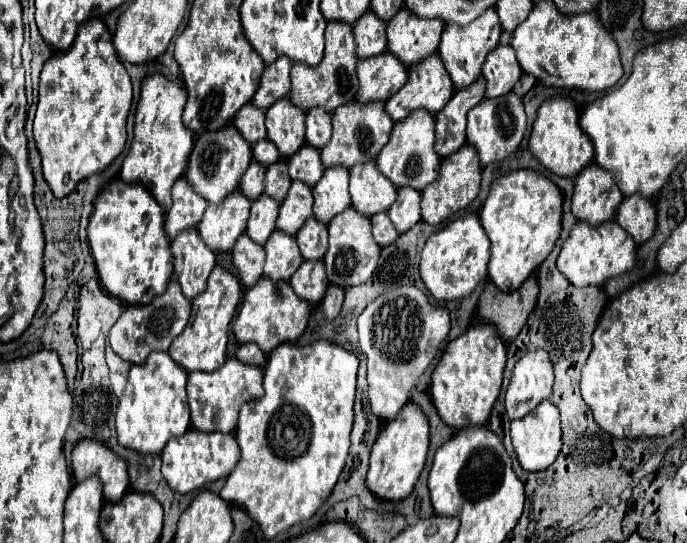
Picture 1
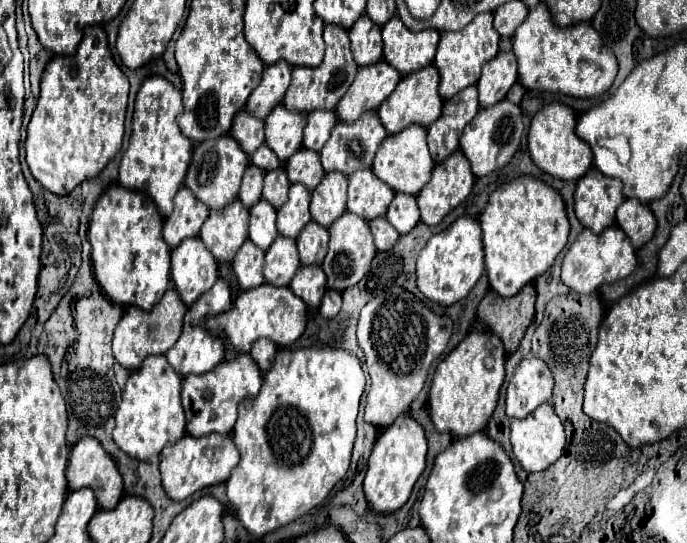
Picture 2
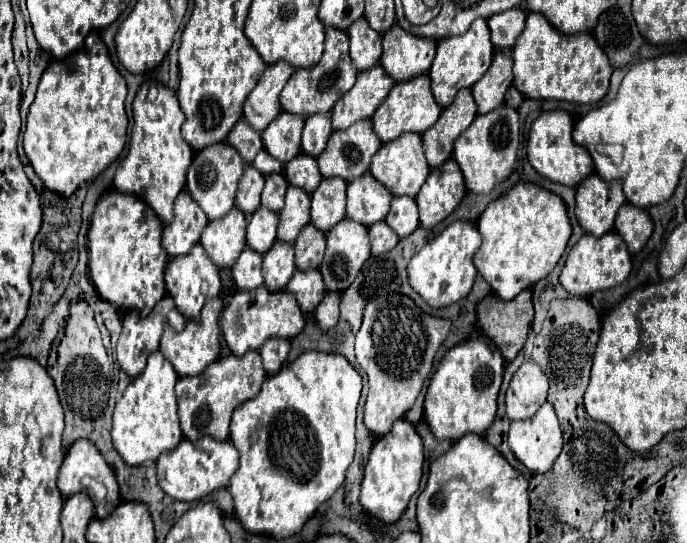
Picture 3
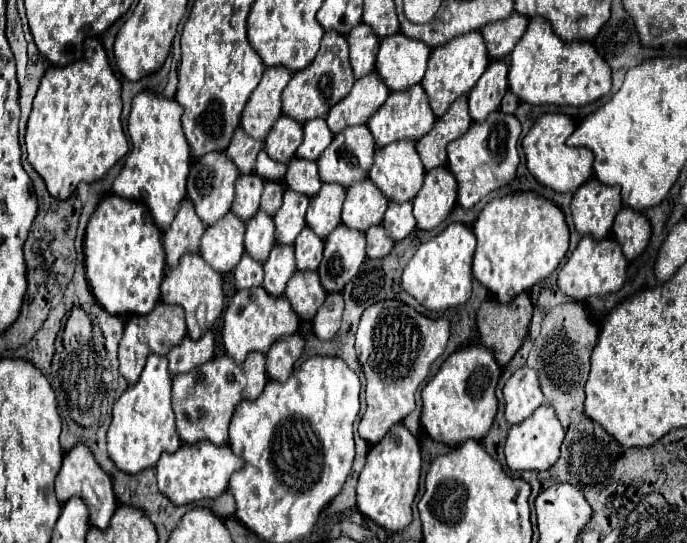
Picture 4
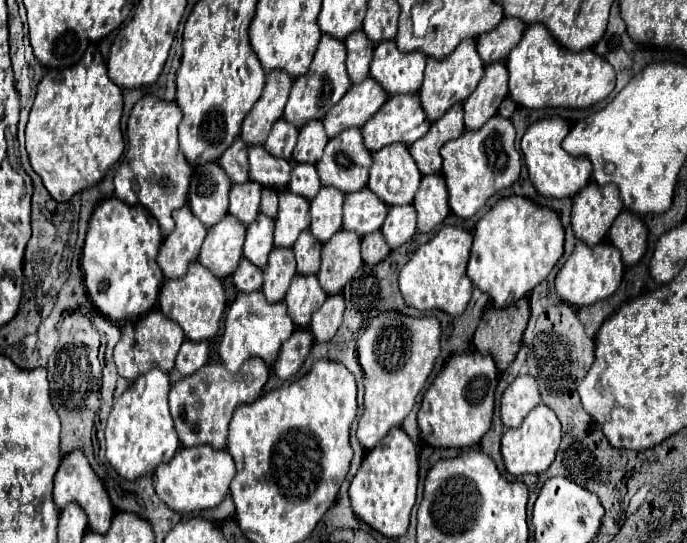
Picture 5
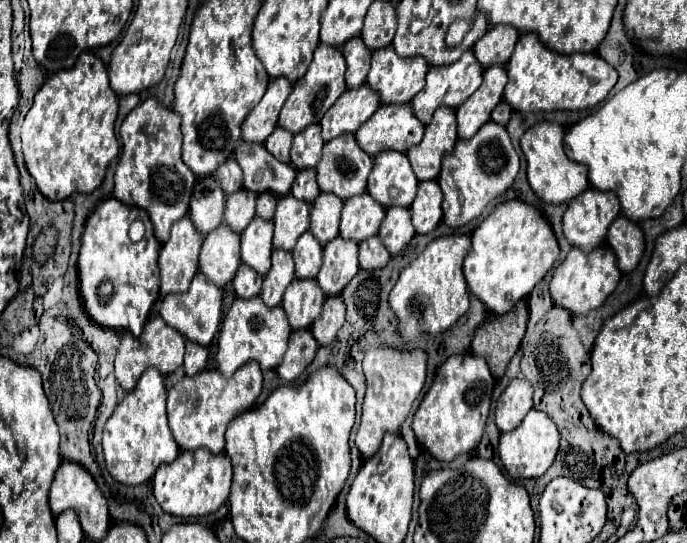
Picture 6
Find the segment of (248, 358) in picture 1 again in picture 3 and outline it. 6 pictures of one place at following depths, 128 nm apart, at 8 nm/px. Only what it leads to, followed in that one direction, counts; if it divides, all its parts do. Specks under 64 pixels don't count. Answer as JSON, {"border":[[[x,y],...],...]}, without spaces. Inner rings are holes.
{"border":[[[284,338],[266,340],[260,346],[260,356],[262,356],[262,362],[264,362],[266,374],[274,374],[282,368],[282,364],[288,358],[288,350],[290,350],[290,340],[284,340]]]}

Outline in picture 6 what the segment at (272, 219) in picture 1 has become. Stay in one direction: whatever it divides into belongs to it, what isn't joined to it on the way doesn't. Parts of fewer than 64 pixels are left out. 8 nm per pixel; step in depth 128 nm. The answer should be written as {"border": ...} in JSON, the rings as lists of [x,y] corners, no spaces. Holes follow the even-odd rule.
{"border":[[[258,216],[242,232],[242,252],[240,252],[242,262],[262,276],[270,270],[272,234],[274,234],[272,220],[260,220]]]}

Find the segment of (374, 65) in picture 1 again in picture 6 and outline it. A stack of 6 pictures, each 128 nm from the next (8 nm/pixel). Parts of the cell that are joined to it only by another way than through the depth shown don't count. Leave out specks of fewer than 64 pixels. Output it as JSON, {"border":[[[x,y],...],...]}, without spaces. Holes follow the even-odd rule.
{"border":[[[362,84],[360,88],[348,88],[340,100],[324,114],[320,120],[322,138],[324,142],[344,134],[344,132],[356,132],[380,106],[380,96],[368,88],[368,84]]]}

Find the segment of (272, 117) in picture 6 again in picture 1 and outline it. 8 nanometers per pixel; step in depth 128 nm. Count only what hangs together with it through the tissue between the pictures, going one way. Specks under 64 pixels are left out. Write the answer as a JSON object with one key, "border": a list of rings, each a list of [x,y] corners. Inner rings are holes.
{"border":[[[280,56],[276,62],[268,64],[264,68],[260,88],[256,90],[252,104],[266,110],[278,98],[284,98],[290,92],[290,68],[292,68],[292,60],[288,60],[286,56]]]}

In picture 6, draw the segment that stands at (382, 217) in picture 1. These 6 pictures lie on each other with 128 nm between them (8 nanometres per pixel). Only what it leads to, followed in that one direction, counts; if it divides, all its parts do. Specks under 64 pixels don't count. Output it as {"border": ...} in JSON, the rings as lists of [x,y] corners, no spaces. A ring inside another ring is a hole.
{"border":[[[372,236],[360,242],[360,268],[376,270],[386,266],[388,260],[390,260],[390,254],[378,236]]]}

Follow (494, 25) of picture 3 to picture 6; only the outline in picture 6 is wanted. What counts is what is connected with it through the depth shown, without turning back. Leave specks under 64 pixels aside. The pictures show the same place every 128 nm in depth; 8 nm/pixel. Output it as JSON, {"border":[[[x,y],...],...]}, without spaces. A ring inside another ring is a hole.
{"border":[[[492,26],[484,38],[480,38],[476,44],[474,44],[474,54],[478,58],[478,62],[484,66],[484,68],[490,68],[494,64],[508,64],[510,56],[512,56],[512,50],[516,46],[516,40],[518,40],[518,32],[516,28],[512,26]]]}

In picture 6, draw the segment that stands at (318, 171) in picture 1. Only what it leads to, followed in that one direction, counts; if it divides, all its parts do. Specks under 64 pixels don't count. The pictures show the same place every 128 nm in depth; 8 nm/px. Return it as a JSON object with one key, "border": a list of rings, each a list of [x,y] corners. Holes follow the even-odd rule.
{"border":[[[302,168],[296,172],[294,184],[292,184],[292,194],[300,200],[306,200],[308,204],[312,204],[316,200],[316,196],[320,194],[320,188],[316,184],[316,172],[312,168]]]}

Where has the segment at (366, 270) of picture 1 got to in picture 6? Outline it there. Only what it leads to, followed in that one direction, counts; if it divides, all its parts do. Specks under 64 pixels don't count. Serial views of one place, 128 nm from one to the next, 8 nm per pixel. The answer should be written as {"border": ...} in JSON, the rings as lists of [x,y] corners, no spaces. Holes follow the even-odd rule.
{"border":[[[336,236],[324,246],[324,262],[316,276],[326,296],[338,296],[358,272],[358,242]]]}

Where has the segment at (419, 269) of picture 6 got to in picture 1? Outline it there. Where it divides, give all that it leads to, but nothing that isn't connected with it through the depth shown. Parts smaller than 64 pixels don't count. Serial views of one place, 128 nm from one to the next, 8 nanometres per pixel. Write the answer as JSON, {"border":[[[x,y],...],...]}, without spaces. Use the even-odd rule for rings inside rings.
{"border":[[[468,212],[426,240],[420,258],[420,276],[436,300],[460,300],[466,298],[478,286],[478,282],[488,278],[488,260],[490,240],[480,224],[478,214]]]}

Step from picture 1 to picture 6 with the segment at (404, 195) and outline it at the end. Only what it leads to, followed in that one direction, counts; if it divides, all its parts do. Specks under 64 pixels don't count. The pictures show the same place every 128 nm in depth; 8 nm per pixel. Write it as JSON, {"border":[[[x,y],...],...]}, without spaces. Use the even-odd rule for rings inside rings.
{"border":[[[388,208],[386,218],[380,224],[378,236],[384,240],[384,246],[392,256],[396,256],[414,236],[414,226],[408,208]]]}

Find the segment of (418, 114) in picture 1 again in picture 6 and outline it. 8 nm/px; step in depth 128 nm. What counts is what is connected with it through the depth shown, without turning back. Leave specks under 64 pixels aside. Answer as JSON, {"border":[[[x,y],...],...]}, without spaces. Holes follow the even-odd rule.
{"border":[[[384,150],[374,156],[374,168],[368,178],[368,192],[374,200],[378,200],[384,208],[390,206],[410,206],[418,188],[418,178],[410,166],[410,160],[404,152],[396,150]]]}

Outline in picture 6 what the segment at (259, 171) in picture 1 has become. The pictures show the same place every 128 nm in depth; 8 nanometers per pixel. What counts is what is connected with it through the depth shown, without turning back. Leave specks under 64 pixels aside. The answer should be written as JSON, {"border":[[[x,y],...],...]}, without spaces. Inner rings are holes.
{"border":[[[246,188],[228,196],[224,210],[224,224],[228,224],[234,232],[242,232],[256,216],[256,198],[258,194],[248,192]]]}

